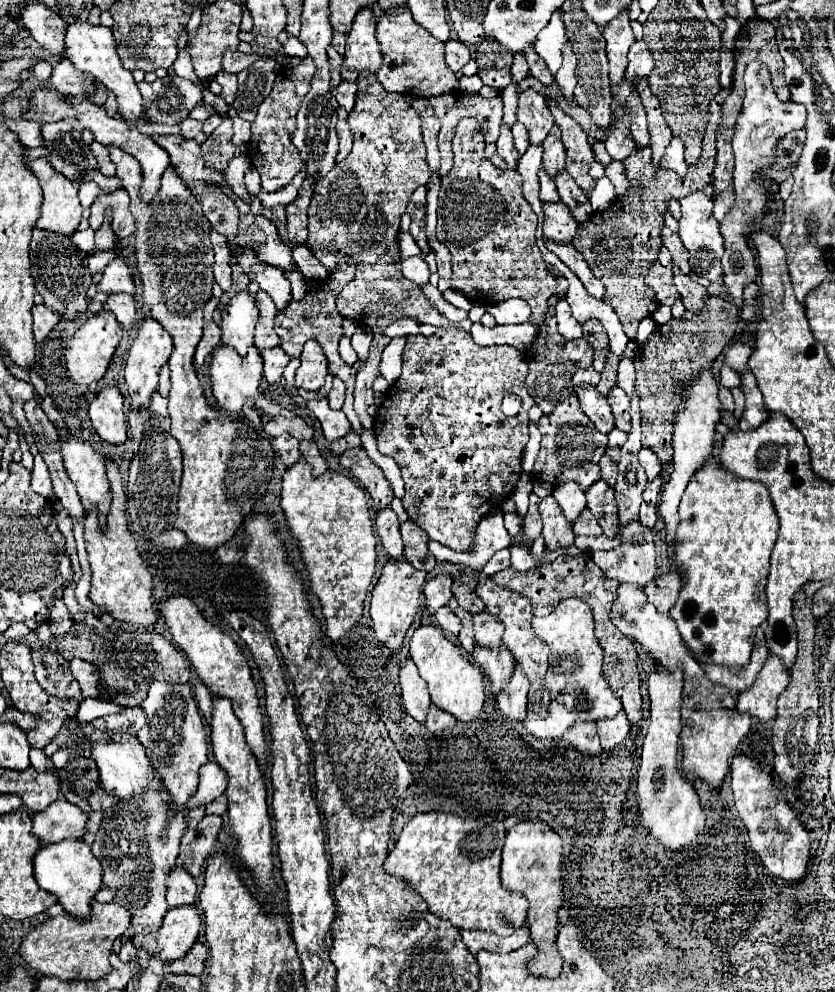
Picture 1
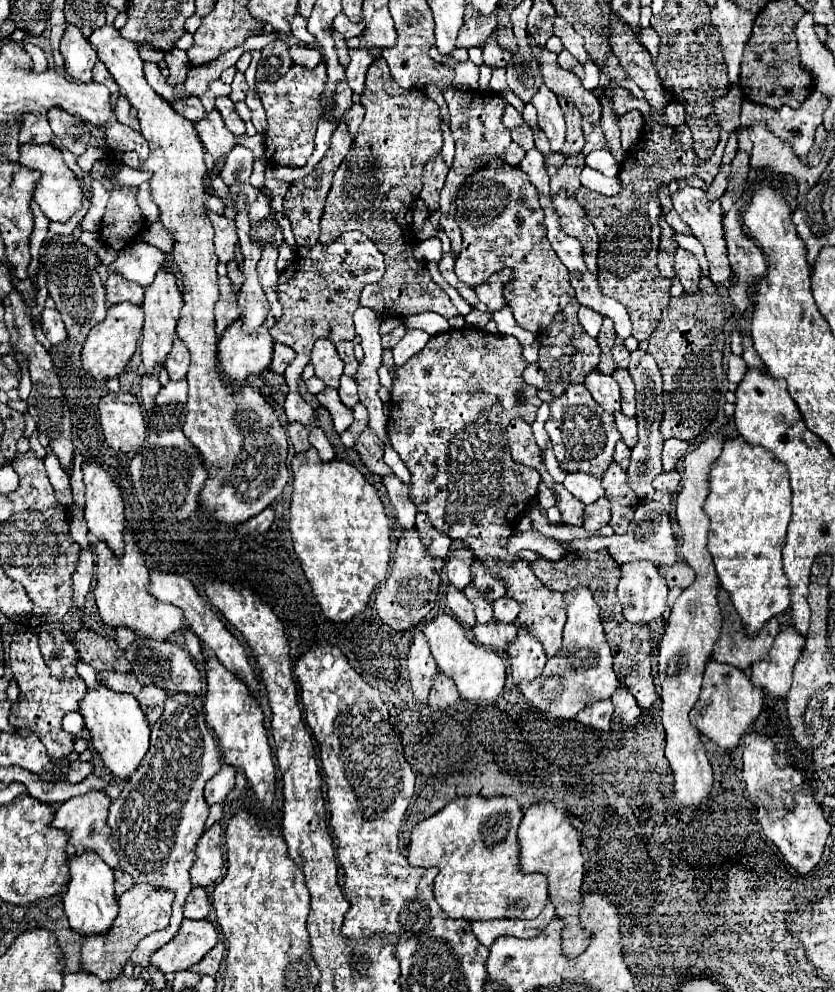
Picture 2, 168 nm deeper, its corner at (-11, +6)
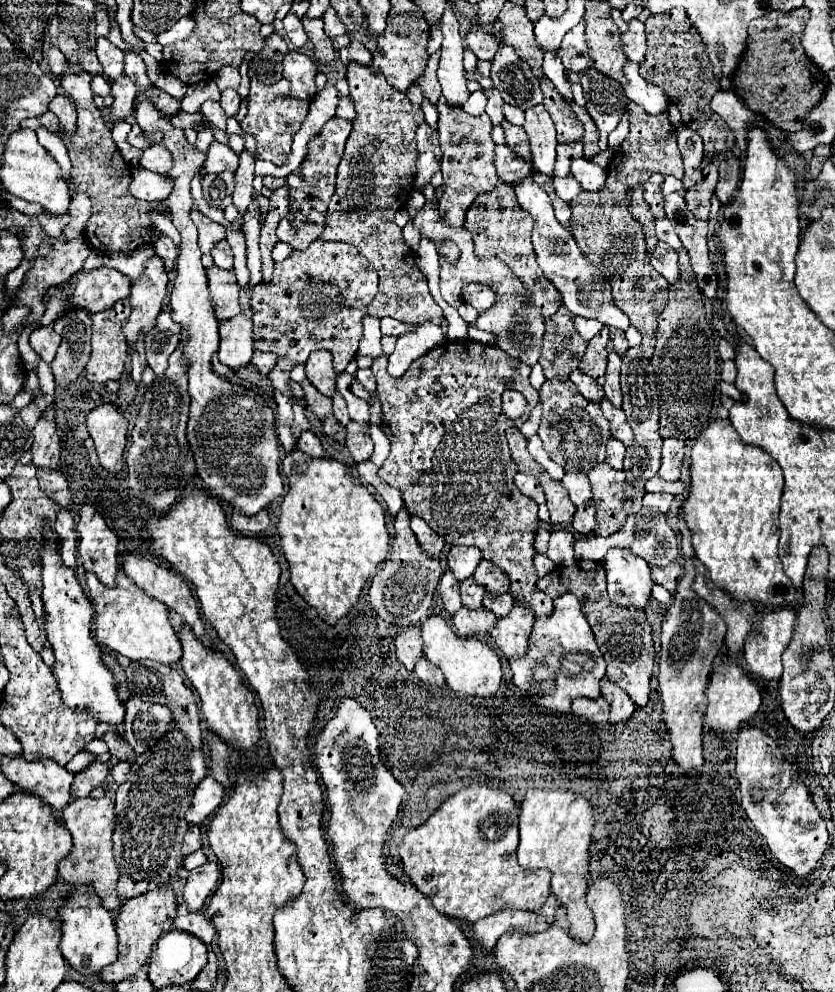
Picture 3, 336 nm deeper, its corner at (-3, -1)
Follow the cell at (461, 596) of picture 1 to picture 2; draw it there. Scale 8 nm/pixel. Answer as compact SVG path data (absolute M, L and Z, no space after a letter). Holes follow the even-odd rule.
M476 560L472 564L472 582L480 590L480 594L490 602L494 602L506 594L504 582L500 578L492 576L488 570L484 570L484 564L480 560Z

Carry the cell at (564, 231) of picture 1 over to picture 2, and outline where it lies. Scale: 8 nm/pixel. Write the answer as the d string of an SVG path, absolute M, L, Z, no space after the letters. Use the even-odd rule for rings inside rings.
M584 154L566 156L564 164L558 168L558 172L550 178L550 194L558 194L560 190L566 190L568 196L574 196L580 188L580 172L584 168Z

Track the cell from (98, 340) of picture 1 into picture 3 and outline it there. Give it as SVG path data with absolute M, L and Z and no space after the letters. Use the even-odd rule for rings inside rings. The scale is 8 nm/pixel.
M128 299L116 303L108 311L92 315L92 353L84 369L88 381L106 383L108 379L120 379L128 353L128 343L122 327L128 317Z

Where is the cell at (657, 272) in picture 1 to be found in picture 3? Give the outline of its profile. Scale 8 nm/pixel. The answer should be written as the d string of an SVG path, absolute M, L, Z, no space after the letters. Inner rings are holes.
M642 189L630 191L630 213L634 215L634 219L638 219L642 223L647 252L651 254L658 243L655 233L655 217L650 213L650 207L642 197Z

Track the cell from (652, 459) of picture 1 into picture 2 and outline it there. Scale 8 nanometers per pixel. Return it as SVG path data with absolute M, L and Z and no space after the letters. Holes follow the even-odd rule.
M670 438L664 442L664 450L662 450L662 462L664 462L664 470L670 472L676 468L678 460L688 452L688 442L680 440L680 438Z

